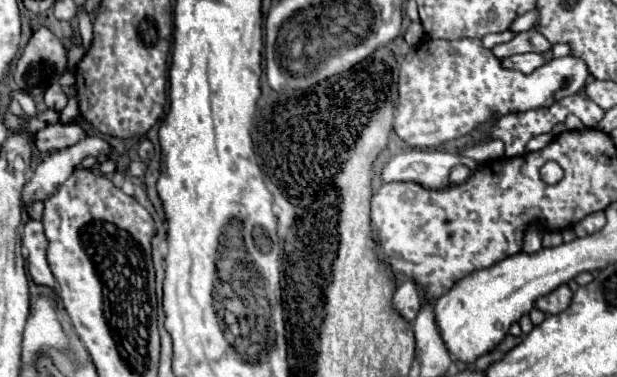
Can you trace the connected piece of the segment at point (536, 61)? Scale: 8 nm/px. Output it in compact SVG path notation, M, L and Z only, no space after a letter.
M528 52L528 54L514 54L510 58L502 60L504 68L512 68L512 70L520 70L524 74L530 74L532 70L540 68L544 64L544 56L538 52Z

